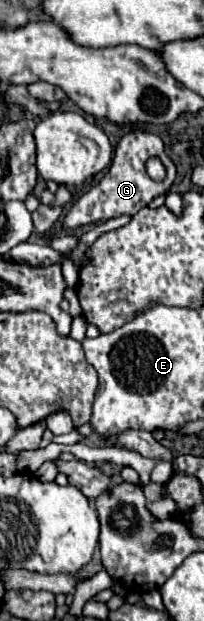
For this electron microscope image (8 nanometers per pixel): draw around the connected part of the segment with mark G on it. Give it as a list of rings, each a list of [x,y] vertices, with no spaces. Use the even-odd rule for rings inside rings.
[[[134,131],[130,135],[124,135],[114,151],[114,159],[112,165],[108,169],[108,173],[104,175],[104,179],[94,185],[86,195],[82,195],[72,209],[66,213],[62,227],[64,229],[76,229],[82,225],[90,225],[96,221],[108,221],[112,217],[120,217],[120,215],[136,215],[142,207],[146,207],[154,197],[164,195],[176,177],[176,167],[170,161],[170,157],[164,151],[164,143],[158,135],[152,133],[144,133],[144,131]],[[150,157],[158,157],[162,161],[162,165],[166,167],[166,177],[164,181],[154,181],[148,173],[146,173],[146,161]]]

